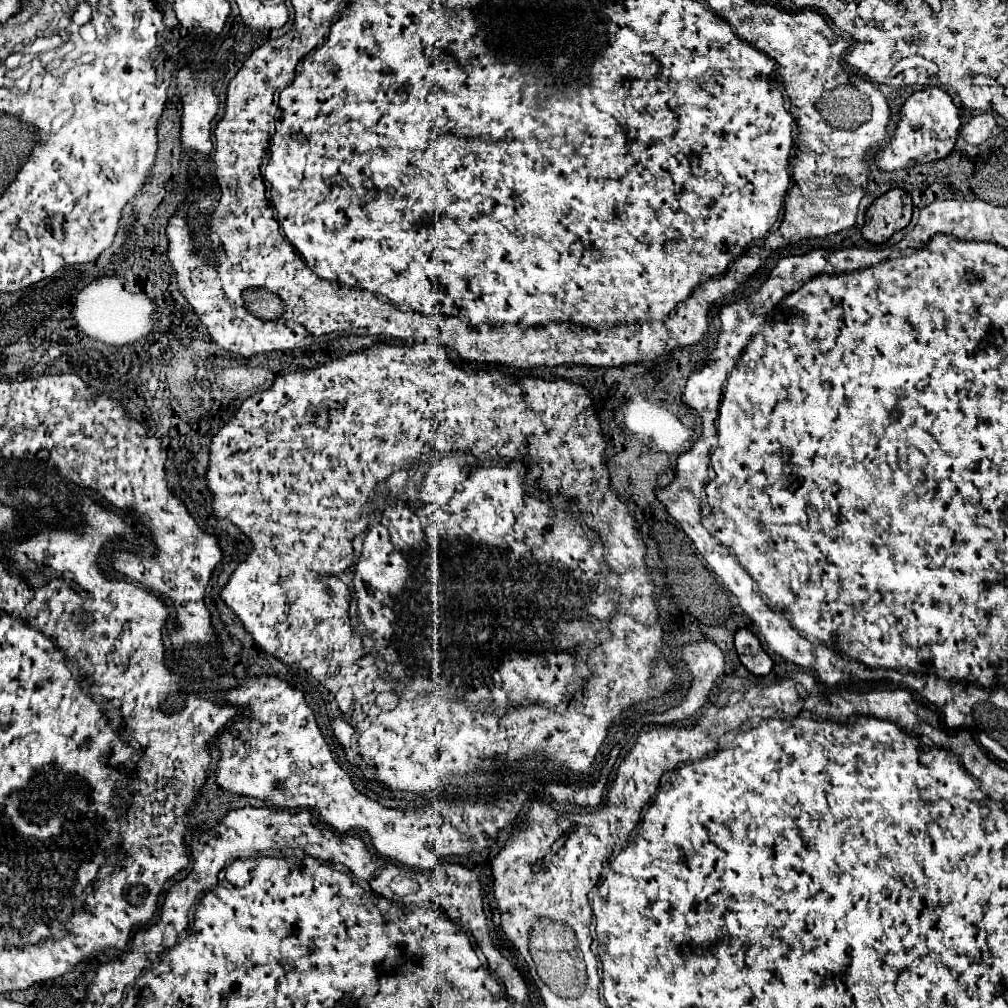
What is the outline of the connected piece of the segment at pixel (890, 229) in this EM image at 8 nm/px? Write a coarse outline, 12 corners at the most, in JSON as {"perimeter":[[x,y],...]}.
{"perimeter":[[879,196],[865,212],[863,236],[883,244],[911,220],[911,196]]}

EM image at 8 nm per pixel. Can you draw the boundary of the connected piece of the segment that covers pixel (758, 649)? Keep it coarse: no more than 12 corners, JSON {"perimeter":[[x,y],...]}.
{"perimeter":[[749,628],[737,630],[741,664],[757,676],[771,672],[773,660]]}

